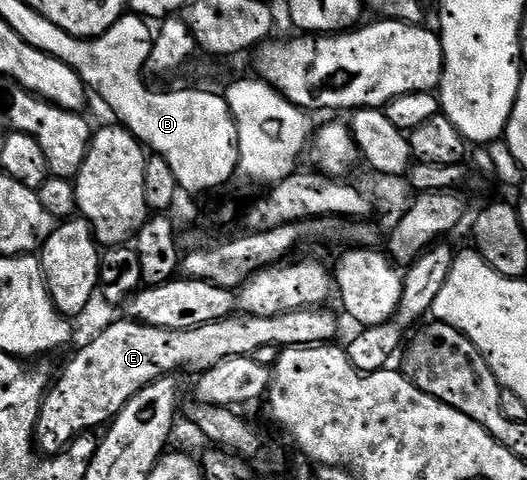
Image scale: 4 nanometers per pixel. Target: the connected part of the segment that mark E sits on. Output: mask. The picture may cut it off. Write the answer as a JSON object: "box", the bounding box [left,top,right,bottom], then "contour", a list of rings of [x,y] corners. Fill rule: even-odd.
{"box":[35,307,339,456],"contour":[[[302,307],[289,313],[277,313],[273,317],[257,317],[246,313],[236,313],[230,319],[218,319],[209,325],[178,331],[177,329],[159,329],[153,325],[137,323],[134,319],[120,318],[120,323],[111,323],[100,335],[95,335],[77,352],[64,369],[59,381],[52,384],[44,396],[42,408],[35,426],[36,446],[46,456],[57,455],[68,444],[82,433],[91,433],[104,425],[110,424],[119,410],[122,409],[141,389],[164,377],[174,376],[174,371],[184,367],[187,371],[202,373],[213,369],[229,357],[242,355],[254,356],[262,347],[309,347],[327,345],[339,331],[335,315],[323,307]]]}

